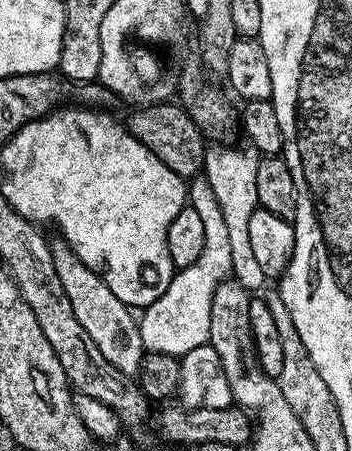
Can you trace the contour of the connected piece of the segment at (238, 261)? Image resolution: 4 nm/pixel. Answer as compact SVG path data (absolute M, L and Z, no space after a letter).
M213 144L204 153L202 168L203 176L209 183L209 188L216 196L217 204L224 216L224 223L228 230L228 239L232 250L232 277L242 288L251 293L256 293L267 282L266 274L253 256L249 244L249 218L258 210L259 193L257 192L257 170L261 156L254 147L230 147L229 144Z

